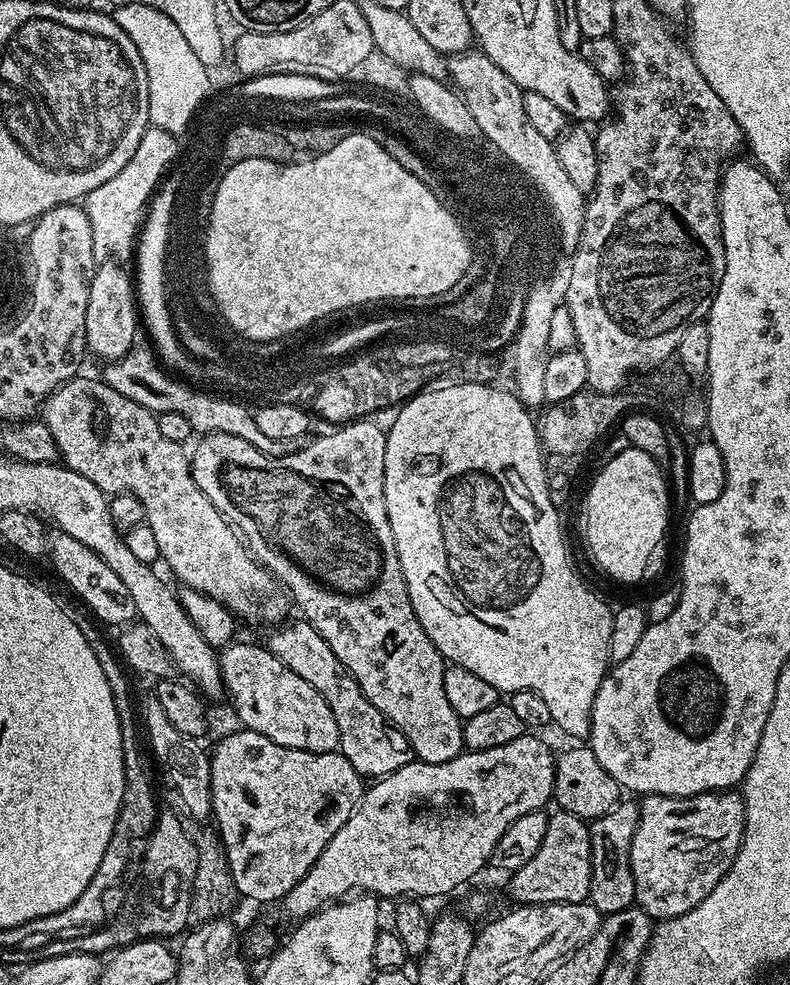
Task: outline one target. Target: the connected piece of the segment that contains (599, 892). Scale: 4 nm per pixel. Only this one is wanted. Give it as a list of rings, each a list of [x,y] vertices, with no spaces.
[[[632,798],[621,799],[620,803],[610,810],[610,814],[602,814],[602,818],[588,824],[590,834],[590,890],[587,903],[592,904],[602,914],[626,911],[633,907],[634,874],[630,870],[630,842],[634,838],[634,830],[638,826],[640,805]]]

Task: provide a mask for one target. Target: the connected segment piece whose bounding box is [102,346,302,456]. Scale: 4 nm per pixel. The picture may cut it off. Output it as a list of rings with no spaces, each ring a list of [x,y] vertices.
[[[133,347],[120,360],[113,360],[103,365],[104,373],[102,379],[109,384],[118,394],[126,394],[138,406],[147,408],[153,414],[161,412],[173,412],[183,414],[192,427],[193,433],[207,434],[217,432],[218,434],[234,434],[234,438],[242,438],[242,442],[250,442],[262,454],[267,456],[289,456],[302,446],[300,440],[287,440],[278,442],[274,438],[266,438],[262,429],[258,427],[253,409],[247,403],[236,400],[223,400],[220,396],[211,396],[211,391],[200,386],[193,386],[183,379],[177,378],[157,359],[156,353],[151,347]]]

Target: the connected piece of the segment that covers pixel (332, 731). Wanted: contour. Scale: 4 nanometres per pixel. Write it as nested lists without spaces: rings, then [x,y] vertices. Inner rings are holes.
[[[233,642],[219,653],[219,658],[227,699],[232,699],[232,708],[247,731],[262,734],[270,738],[270,742],[278,742],[278,746],[294,750],[335,752],[339,749],[338,722],[334,722],[334,713],[330,706],[326,706],[326,698],[322,698],[306,678],[298,678],[298,674],[294,674],[294,670],[283,664],[267,646],[260,645],[259,648],[256,644]]]

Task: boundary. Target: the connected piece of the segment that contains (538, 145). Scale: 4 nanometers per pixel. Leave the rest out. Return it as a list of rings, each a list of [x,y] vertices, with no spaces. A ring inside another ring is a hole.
[[[479,50],[457,52],[447,61],[448,76],[464,101],[468,104],[470,114],[474,114],[477,133],[485,136],[514,167],[540,191],[539,199],[546,205],[551,219],[554,221],[555,235],[561,248],[574,250],[582,238],[584,219],[586,218],[586,194],[570,182],[566,170],[562,170],[562,162],[558,162],[558,154],[553,141],[542,138],[538,130],[534,130],[530,118],[526,118],[524,105],[524,89],[510,78],[490,58]]]

